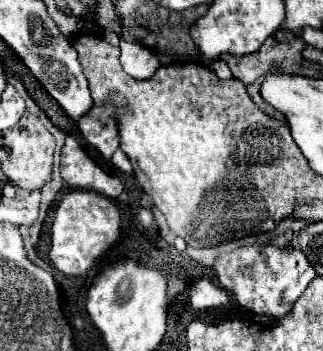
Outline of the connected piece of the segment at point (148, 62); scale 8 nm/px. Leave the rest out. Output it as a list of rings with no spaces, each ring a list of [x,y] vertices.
[[[121,40],[121,64],[123,64],[123,70],[137,78],[137,80],[145,80],[145,78],[151,78],[155,74],[155,70],[161,66],[159,62],[159,56],[147,48],[147,46],[141,46],[137,42],[125,42]]]

